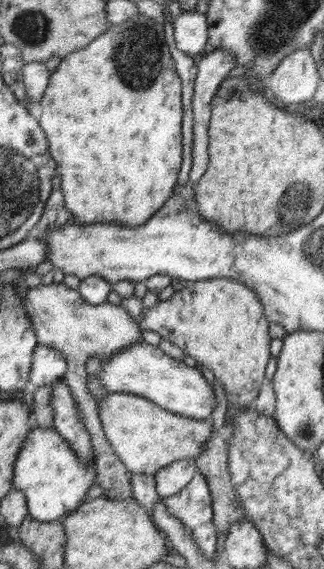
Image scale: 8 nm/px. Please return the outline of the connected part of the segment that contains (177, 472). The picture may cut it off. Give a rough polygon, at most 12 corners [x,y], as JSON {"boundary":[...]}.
{"boundary":[[195,459],[154,473],[161,498],[179,493],[197,472]]}

